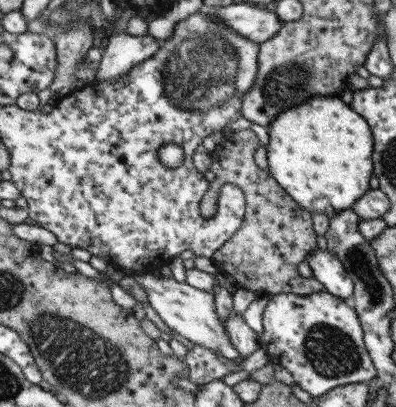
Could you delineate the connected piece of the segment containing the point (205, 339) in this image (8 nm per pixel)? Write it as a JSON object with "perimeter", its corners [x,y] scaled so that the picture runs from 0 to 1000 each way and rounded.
{"perimeter":[[[326,668],[323,676],[361,705],[384,762],[399,771],[399,781],[424,806],[487,845],[525,860],[548,860],[553,872],[571,885],[601,885],[604,865],[581,845],[568,806],[545,771],[540,720],[475,703],[467,693],[439,690],[437,683],[399,686],[399,681],[364,668]]]}

